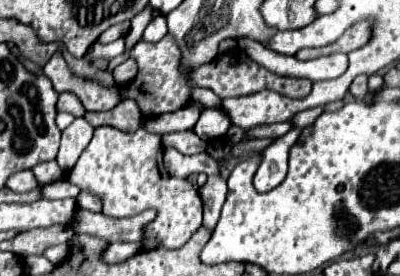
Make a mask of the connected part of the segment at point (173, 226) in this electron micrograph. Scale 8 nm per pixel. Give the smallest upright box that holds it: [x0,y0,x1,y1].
[68,126,202,250]

